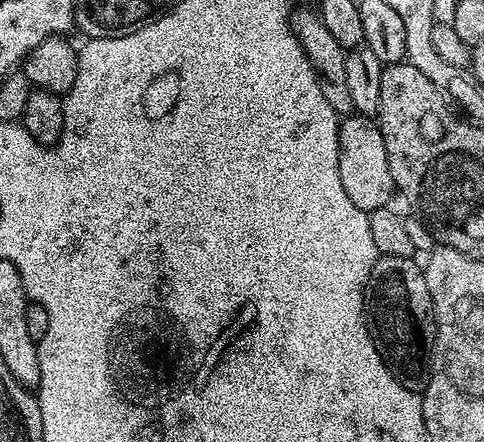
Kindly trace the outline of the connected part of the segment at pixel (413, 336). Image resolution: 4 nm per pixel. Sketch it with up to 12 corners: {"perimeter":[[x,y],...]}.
{"perimeter":[[377,258],[369,333],[404,387],[424,388],[437,326],[422,264]]}

